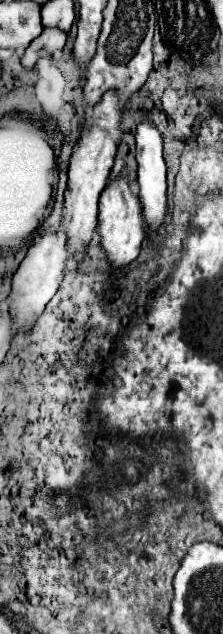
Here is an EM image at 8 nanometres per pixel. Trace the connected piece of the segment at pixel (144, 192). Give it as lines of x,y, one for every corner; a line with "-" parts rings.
142,121
136,131
136,161
138,161
138,185
140,201
144,207
144,221
150,231
164,221
166,215
166,163
162,157
162,137
152,121

